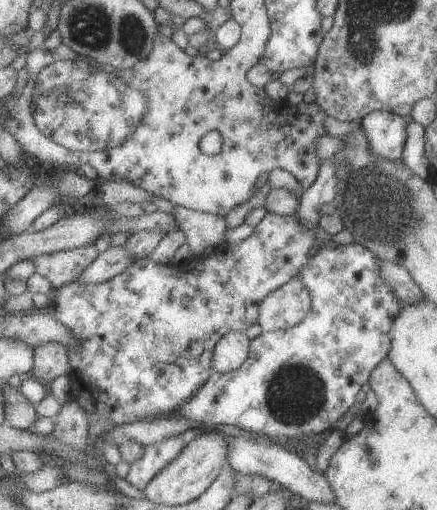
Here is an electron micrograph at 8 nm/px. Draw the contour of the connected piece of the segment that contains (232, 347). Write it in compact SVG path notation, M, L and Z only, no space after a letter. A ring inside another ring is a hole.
M230 332L216 347L214 366L221 373L242 368L252 354L252 339L245 332Z

